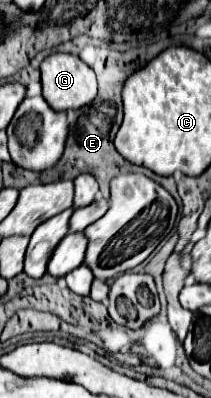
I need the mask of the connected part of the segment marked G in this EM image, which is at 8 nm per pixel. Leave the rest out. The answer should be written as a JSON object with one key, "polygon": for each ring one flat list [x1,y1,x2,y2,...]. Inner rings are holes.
{"polygon":[[54,53,42,61,42,97,54,111,80,109,96,97,96,73,76,55,70,53]]}

